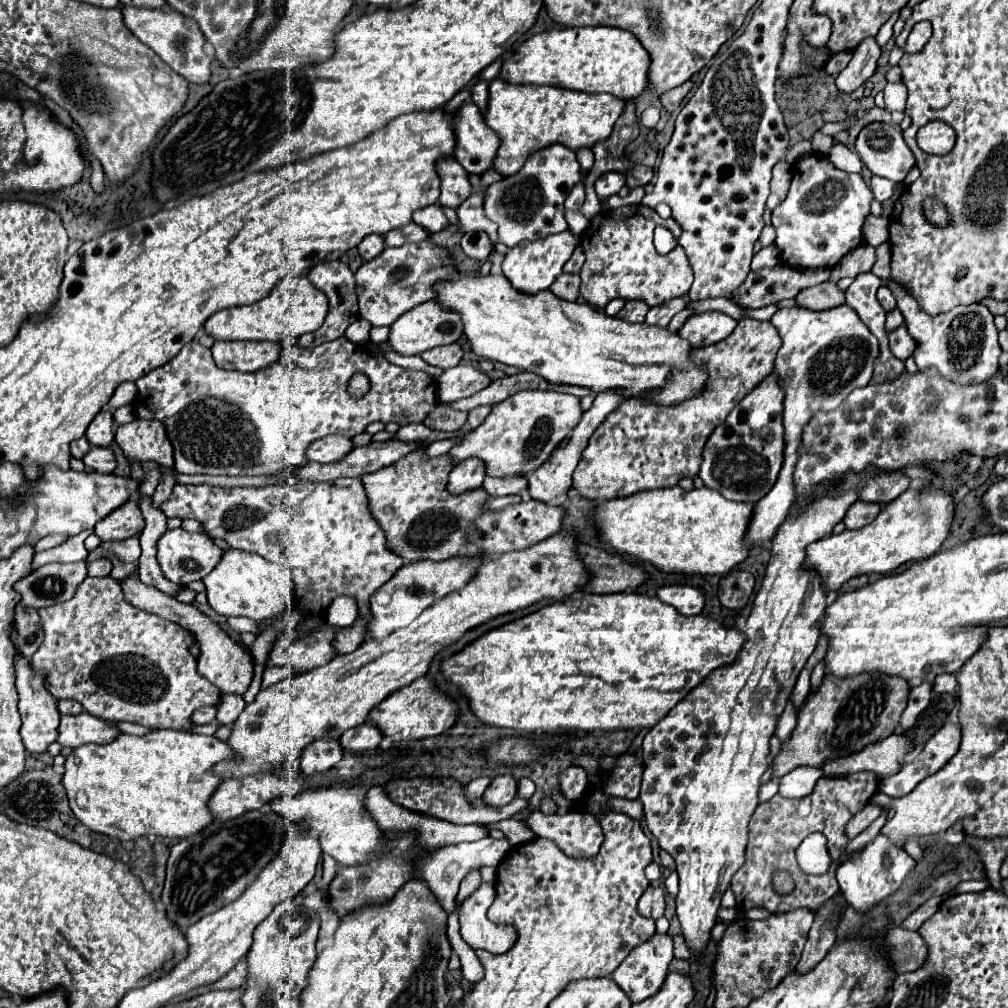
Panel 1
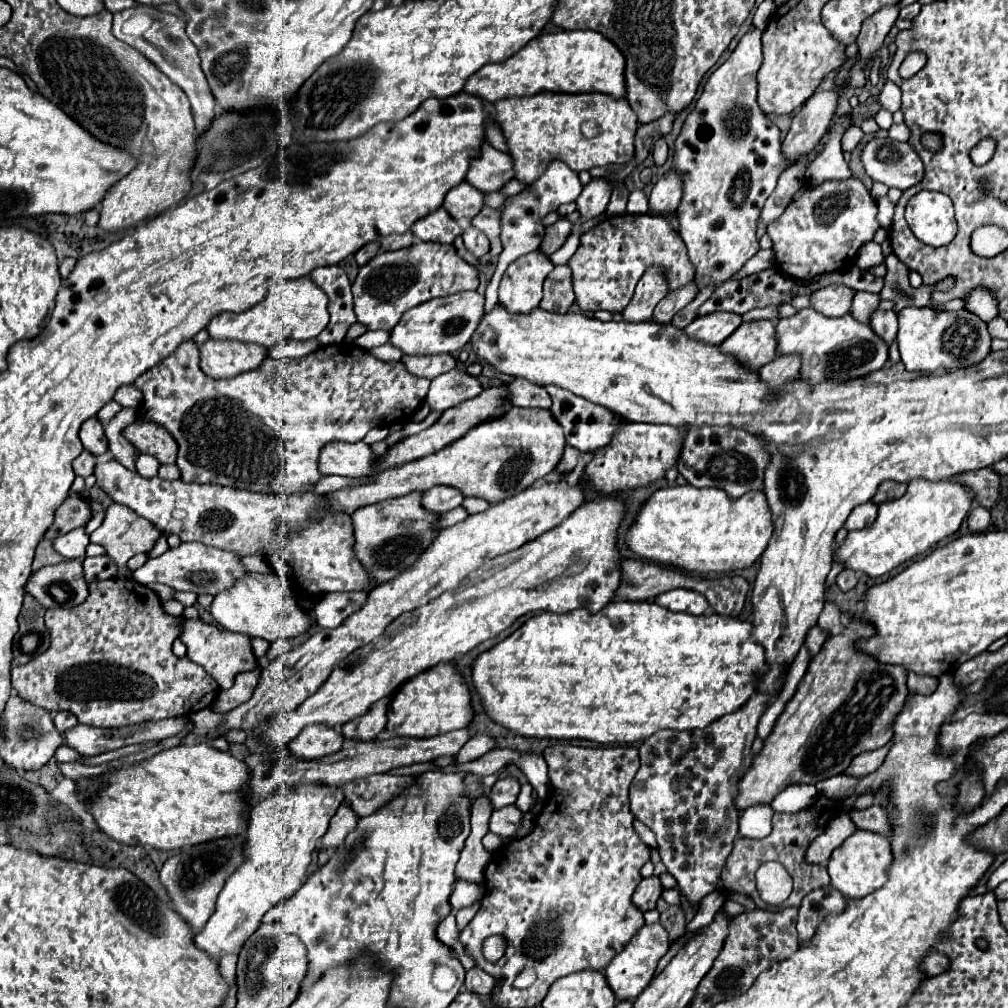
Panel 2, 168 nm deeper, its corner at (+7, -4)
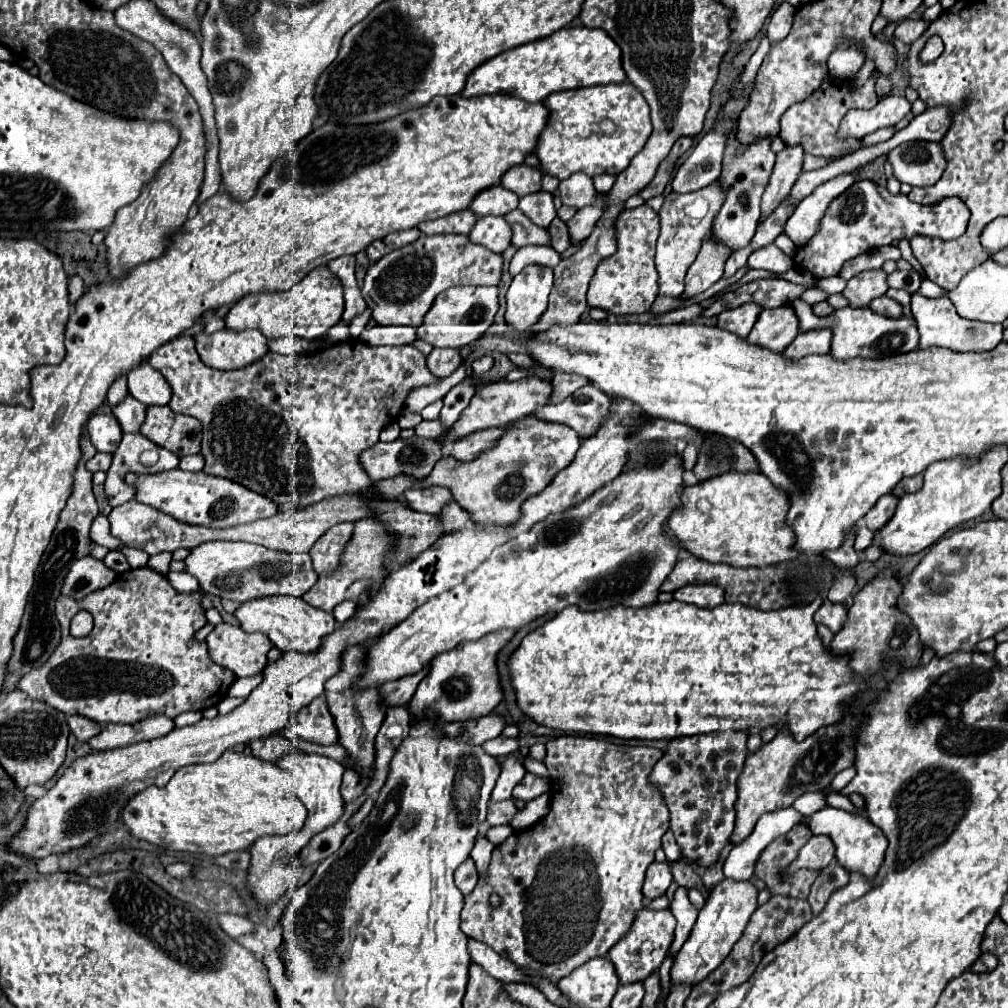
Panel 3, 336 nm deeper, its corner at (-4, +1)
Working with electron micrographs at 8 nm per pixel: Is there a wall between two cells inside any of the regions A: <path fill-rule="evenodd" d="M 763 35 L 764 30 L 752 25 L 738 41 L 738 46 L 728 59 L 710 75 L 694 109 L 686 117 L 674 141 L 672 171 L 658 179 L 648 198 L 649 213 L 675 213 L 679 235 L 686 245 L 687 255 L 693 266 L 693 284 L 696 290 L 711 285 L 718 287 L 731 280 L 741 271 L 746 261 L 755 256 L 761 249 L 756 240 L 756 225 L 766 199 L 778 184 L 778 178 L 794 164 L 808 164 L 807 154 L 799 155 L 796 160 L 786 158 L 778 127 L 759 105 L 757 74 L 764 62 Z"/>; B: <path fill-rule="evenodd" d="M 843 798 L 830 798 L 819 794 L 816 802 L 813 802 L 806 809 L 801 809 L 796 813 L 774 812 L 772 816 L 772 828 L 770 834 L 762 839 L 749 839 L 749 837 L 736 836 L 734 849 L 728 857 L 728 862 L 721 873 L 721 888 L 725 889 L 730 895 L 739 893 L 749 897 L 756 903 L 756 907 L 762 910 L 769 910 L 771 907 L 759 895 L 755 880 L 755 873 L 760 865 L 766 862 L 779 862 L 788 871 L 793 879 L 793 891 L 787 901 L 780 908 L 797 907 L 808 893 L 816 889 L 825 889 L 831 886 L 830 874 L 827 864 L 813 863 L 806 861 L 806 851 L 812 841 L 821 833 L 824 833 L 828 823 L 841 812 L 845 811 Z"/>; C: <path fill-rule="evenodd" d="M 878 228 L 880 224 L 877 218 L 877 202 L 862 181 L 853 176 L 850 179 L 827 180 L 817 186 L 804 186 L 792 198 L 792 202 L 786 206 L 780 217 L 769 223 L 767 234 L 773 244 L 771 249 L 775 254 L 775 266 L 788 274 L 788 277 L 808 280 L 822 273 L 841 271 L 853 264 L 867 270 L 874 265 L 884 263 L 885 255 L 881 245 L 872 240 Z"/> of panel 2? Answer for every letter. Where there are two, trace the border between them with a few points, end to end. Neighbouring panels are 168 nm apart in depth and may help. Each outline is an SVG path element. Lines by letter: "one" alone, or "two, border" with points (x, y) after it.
A: two, border (672, 171), (680, 180), (680, 199), (673, 212)
B: one
C: two, border (872, 241), (869, 240), (858, 251), (854, 259), (855, 263)

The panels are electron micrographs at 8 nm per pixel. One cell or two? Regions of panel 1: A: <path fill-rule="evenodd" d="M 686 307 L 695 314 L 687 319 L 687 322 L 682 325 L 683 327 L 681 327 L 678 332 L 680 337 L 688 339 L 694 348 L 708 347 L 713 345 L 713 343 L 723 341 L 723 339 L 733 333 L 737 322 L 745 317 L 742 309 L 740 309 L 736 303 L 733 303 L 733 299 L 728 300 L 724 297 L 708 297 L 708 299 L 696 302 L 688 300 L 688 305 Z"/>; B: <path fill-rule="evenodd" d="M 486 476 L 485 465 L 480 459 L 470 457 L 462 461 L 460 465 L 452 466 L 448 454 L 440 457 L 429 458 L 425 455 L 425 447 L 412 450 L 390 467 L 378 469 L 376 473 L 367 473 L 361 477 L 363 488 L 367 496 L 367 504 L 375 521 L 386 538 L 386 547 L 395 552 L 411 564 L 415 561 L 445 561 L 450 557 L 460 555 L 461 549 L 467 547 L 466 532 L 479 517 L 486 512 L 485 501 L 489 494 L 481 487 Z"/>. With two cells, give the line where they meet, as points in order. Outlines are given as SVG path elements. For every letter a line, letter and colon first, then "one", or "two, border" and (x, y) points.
A: two, border (695, 314), (717, 309), (732, 316), (737, 321)
B: two, border (453, 466), (446, 478), (445, 486), (451, 494), (458, 495), (467, 490), (481, 488)

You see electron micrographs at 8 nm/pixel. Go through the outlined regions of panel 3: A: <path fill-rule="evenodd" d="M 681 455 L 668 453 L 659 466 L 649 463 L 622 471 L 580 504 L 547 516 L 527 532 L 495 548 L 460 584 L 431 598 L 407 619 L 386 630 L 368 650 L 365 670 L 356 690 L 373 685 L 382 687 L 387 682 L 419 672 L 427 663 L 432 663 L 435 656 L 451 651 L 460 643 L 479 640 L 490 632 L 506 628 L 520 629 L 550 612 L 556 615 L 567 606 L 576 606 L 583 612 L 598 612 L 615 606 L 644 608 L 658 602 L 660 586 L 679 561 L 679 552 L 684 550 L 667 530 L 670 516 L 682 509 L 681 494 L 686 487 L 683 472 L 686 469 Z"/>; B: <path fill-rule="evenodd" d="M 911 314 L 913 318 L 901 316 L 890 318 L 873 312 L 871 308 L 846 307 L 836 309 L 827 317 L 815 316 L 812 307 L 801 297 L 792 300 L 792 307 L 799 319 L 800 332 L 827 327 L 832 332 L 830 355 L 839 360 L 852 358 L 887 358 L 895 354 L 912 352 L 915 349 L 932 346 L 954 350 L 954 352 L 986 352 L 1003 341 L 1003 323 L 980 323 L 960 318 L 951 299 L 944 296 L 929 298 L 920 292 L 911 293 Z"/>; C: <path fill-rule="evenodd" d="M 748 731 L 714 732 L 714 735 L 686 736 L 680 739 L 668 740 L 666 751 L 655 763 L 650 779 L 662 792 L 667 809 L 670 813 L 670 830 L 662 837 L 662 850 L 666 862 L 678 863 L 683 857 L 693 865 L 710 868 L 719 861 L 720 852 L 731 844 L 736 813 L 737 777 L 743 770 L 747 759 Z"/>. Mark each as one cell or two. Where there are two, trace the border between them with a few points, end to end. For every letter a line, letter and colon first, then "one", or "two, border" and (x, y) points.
A: one
B: two, border (913, 317), (919, 335), (918, 348)
C: two, border (670, 830), (676, 843), (684, 856)

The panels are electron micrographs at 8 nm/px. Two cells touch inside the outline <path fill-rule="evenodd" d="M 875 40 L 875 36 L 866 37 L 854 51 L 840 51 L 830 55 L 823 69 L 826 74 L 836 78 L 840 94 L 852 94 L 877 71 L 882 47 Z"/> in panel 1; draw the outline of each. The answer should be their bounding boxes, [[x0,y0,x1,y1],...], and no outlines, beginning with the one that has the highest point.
[[836,36,882,94],[824,50,854,77]]

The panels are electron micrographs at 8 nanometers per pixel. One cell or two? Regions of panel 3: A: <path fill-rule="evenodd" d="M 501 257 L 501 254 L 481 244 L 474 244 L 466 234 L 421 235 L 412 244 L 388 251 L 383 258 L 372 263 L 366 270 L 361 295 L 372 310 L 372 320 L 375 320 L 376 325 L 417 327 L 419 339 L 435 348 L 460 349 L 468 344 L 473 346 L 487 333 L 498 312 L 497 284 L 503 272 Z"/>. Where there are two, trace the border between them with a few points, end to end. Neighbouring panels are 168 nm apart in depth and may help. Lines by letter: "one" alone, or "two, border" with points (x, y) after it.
A: two, border (496, 286), (466, 284), (449, 287), (433, 300), (423, 317), (422, 323), (417, 327)

